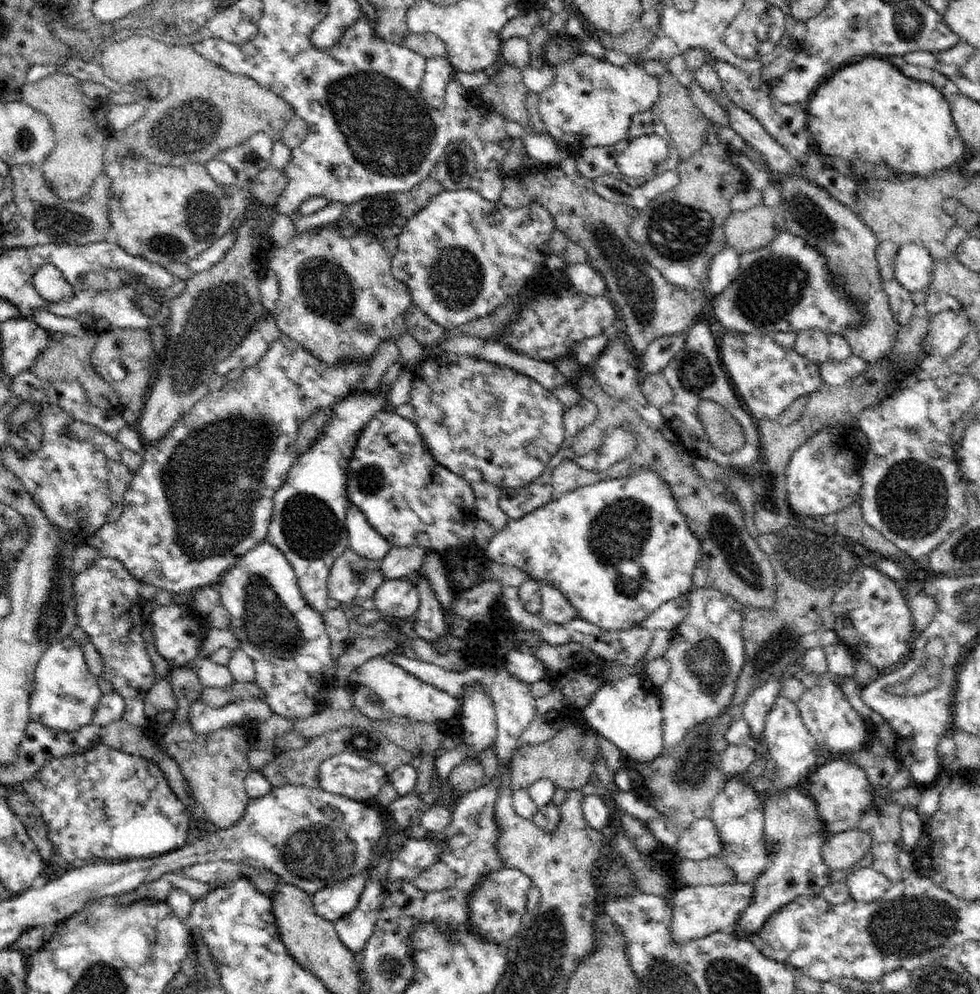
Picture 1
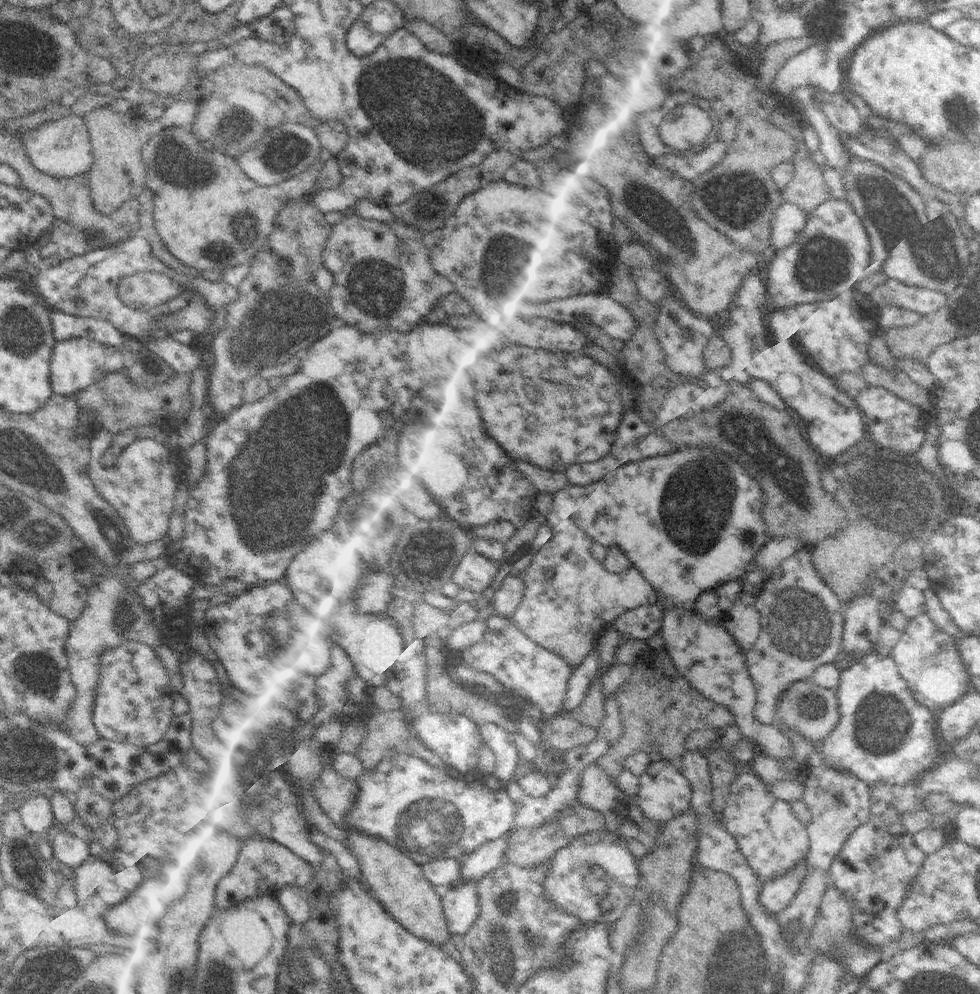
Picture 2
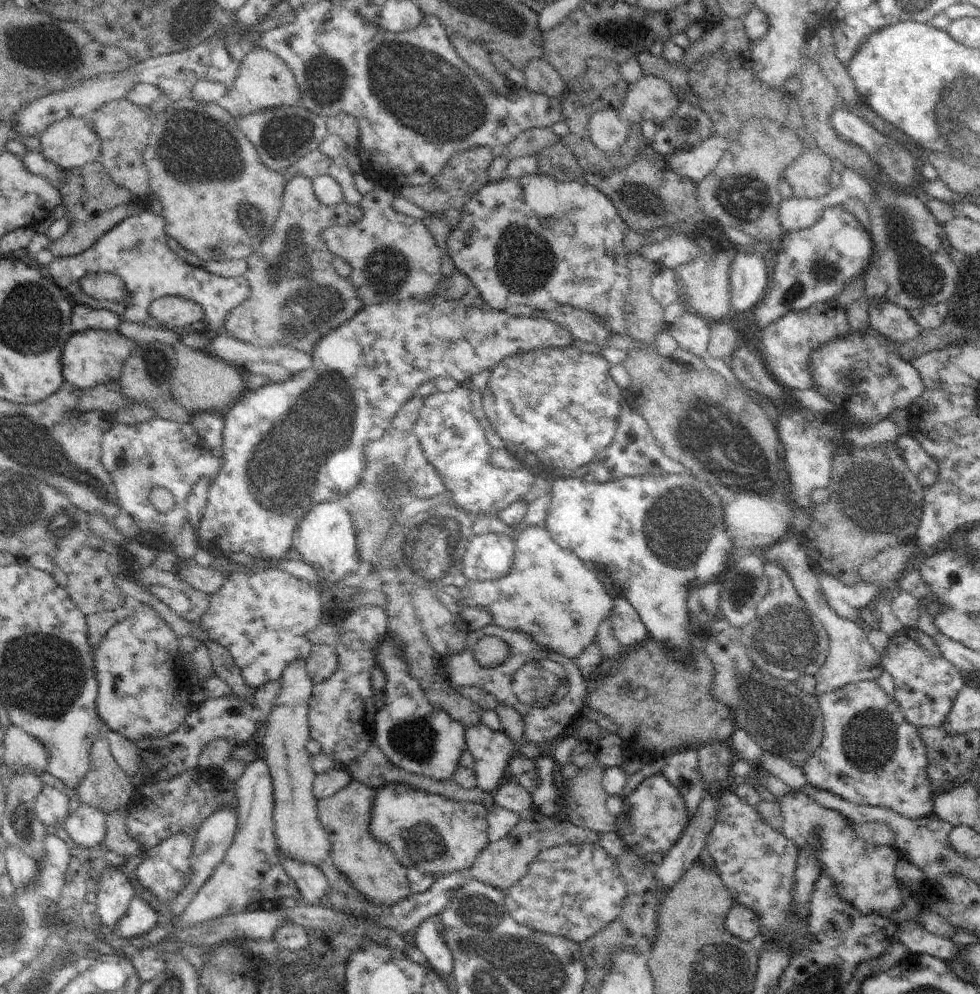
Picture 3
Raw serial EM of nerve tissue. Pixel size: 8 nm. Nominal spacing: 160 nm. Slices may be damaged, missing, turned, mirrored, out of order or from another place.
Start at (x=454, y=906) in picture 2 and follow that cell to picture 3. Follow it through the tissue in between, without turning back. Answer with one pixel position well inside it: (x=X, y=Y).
(x=430, y=937)

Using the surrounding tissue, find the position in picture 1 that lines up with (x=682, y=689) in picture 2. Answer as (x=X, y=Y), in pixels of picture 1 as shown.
(x=585, y=729)

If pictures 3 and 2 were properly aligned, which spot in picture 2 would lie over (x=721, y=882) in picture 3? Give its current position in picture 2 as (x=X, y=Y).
(x=733, y=870)

